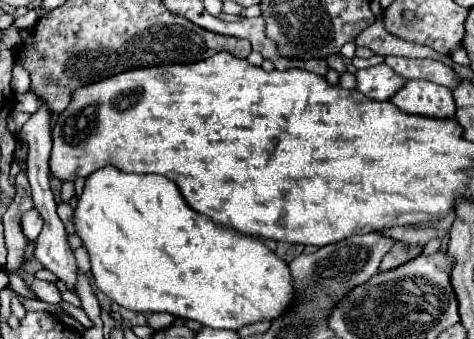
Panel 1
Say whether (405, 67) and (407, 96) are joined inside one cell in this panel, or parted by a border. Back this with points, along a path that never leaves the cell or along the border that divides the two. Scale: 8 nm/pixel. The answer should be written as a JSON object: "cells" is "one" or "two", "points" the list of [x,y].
{"cells":"two","points":[[407,80],[417,79],[431,81],[432,83],[437,83],[439,86],[447,87],[447,90],[453,90]]}

